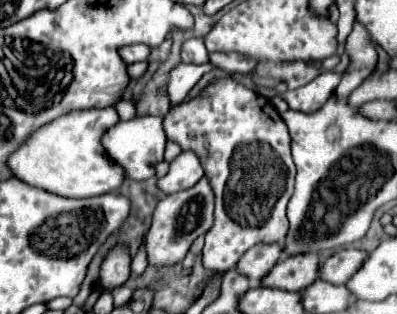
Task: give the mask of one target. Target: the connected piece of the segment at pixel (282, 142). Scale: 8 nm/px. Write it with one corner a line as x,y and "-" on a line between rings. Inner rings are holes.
214,78
196,98
170,108
164,116
164,132
170,142
176,142
182,150
192,150
200,158
204,176
216,196
214,224
206,232
206,244
202,250
204,268
218,270
218,266
236,266
242,254
252,246
284,240
288,230
286,204
294,192
296,166
290,154
288,126
268,100
262,100
260,94
244,88
232,78

